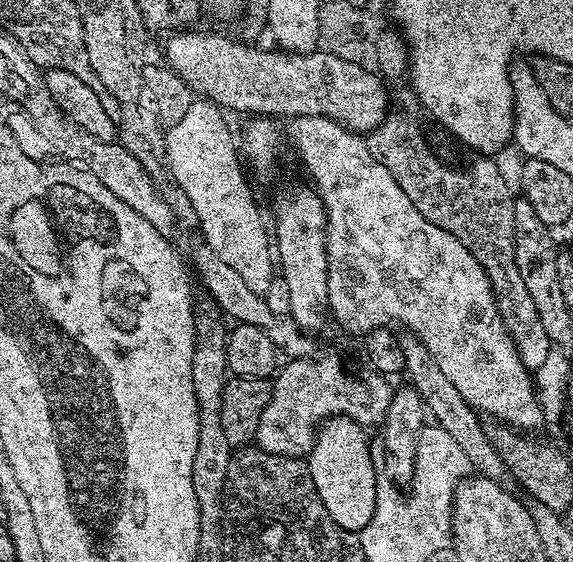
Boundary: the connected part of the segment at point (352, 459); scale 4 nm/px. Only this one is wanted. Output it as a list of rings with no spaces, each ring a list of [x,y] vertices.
[[[329,418],[319,427],[307,467],[311,469],[313,484],[329,508],[329,516],[346,530],[364,530],[373,520],[373,512],[380,505],[379,482],[375,479],[377,462],[371,459],[371,446],[367,443],[368,431],[358,426],[352,418]]]

